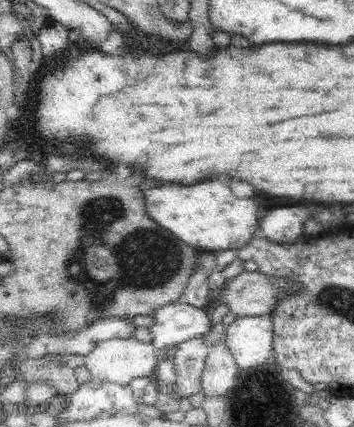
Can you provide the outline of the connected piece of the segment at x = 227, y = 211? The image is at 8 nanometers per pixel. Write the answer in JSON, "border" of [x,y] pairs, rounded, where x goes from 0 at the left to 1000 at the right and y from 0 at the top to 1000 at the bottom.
{"border":[[[593,419],[559,433],[458,433],[404,447],[404,475],[418,508],[427,508],[497,557],[556,588],[613,590],[636,583],[678,583],[692,576],[732,534],[729,475],[701,466],[667,466],[650,438],[616,419]]]}

